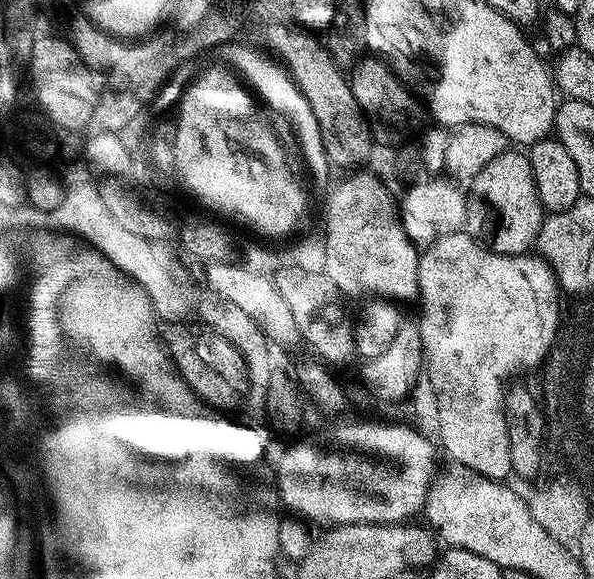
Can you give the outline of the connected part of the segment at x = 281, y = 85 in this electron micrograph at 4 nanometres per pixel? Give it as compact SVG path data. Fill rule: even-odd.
M223 44L220 49L223 59L231 65L227 66L231 70L241 74L245 84L259 98L262 96L280 116L287 117L290 120L290 125L294 128L295 135L298 136L298 145L302 148L302 157L306 160L307 167L314 172L316 180L324 180L326 169L328 170L326 152L324 151L324 139L320 139L320 123L316 123L316 115L312 111L308 99L304 99L304 95L297 83L294 82L293 77L290 76L289 72L273 56L267 55L265 52L262 52L263 54L257 53L250 45L234 44ZM265 55L268 57L265 57Z

